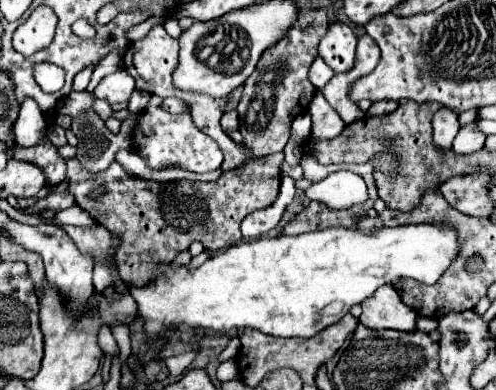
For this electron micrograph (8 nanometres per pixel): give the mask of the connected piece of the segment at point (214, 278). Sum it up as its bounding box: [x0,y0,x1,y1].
[131,223,457,337]

